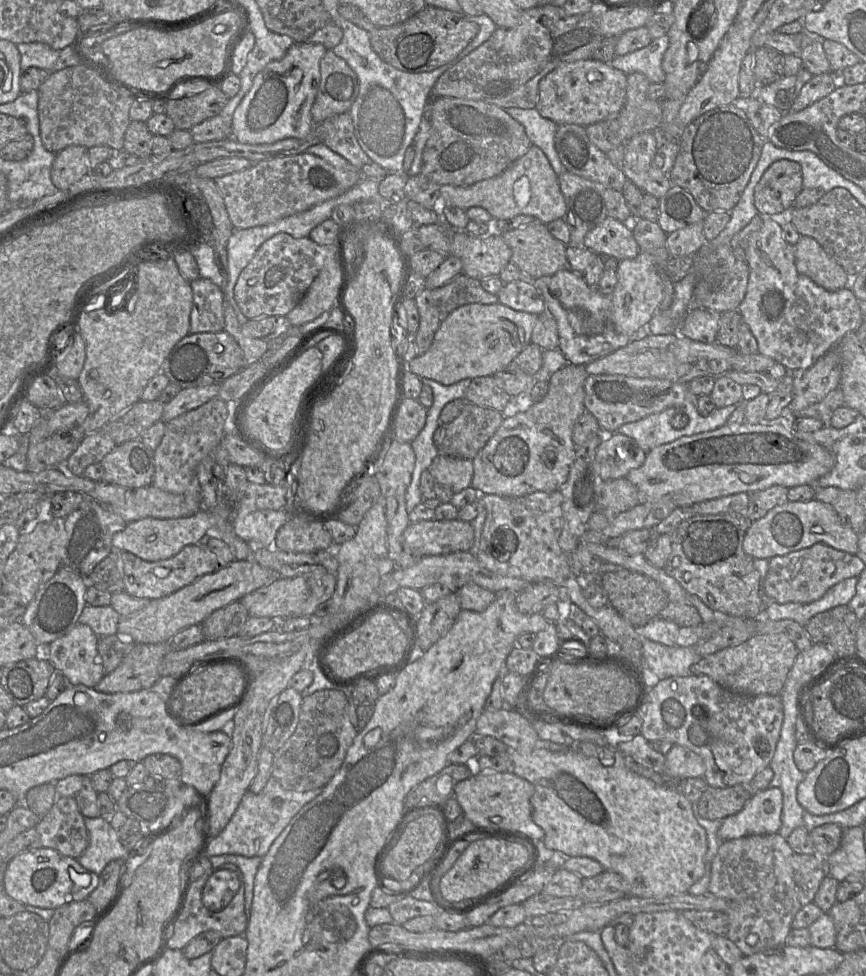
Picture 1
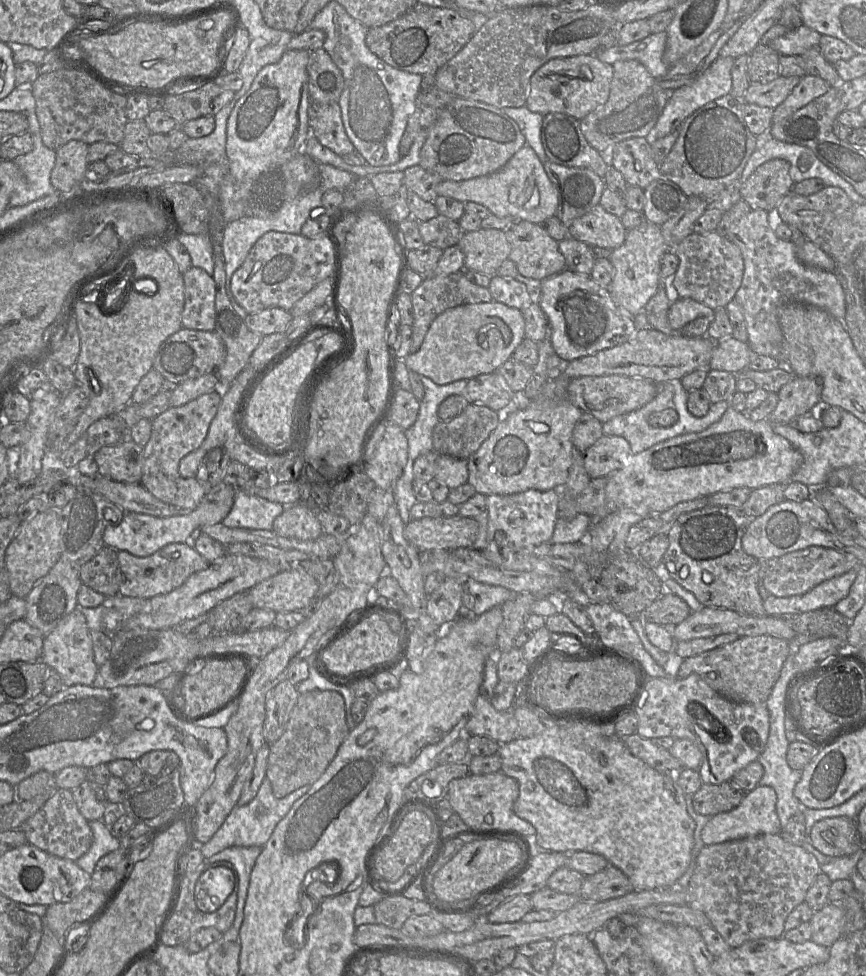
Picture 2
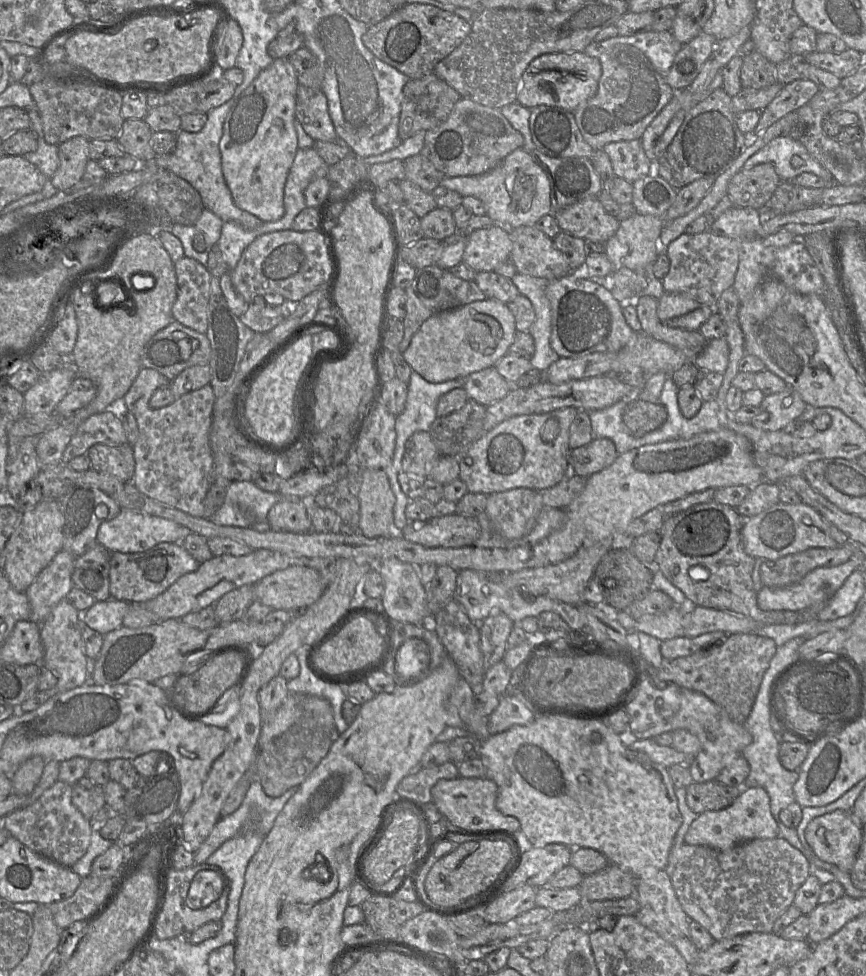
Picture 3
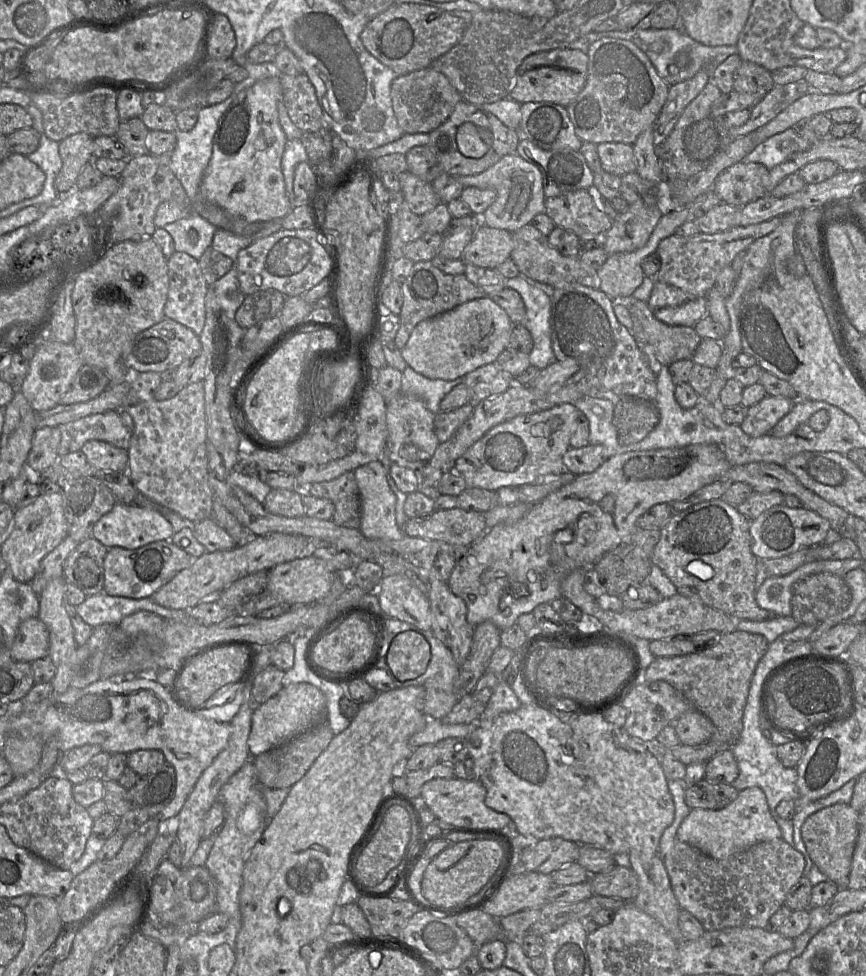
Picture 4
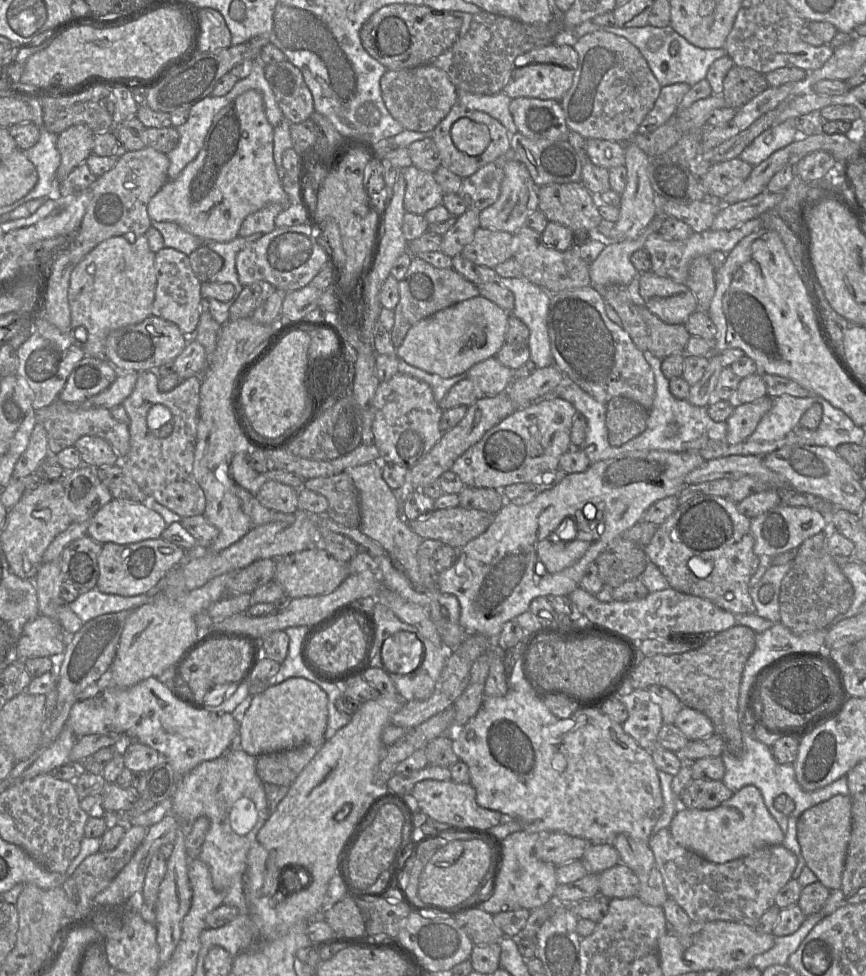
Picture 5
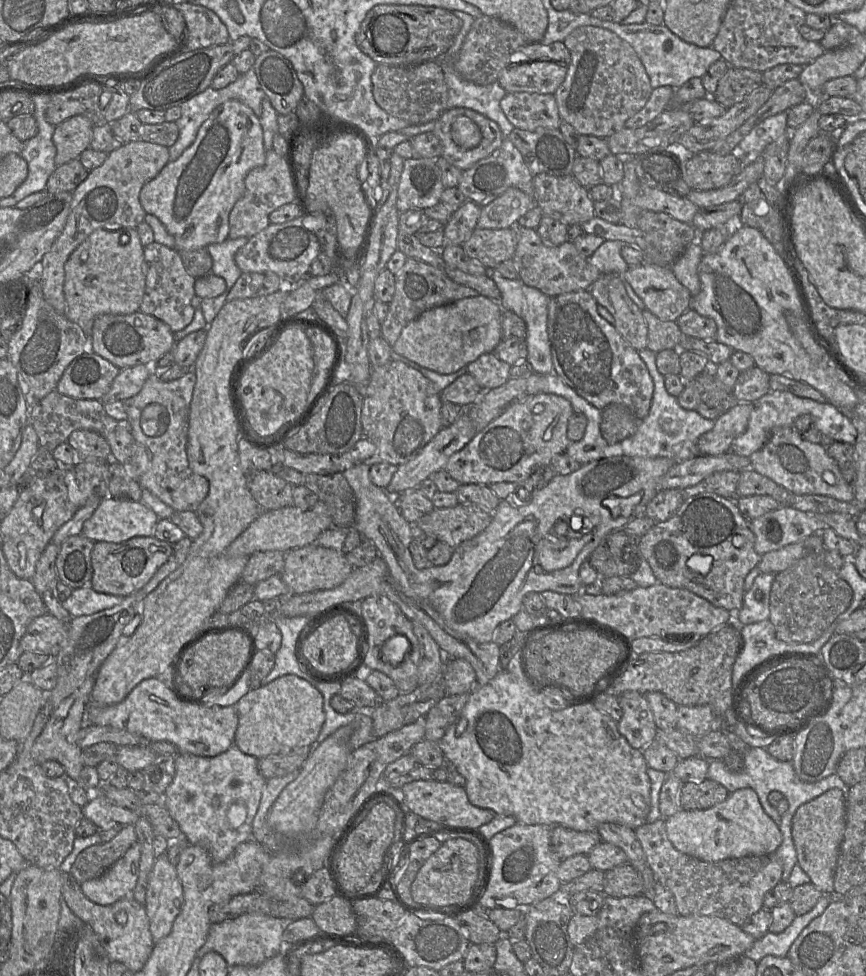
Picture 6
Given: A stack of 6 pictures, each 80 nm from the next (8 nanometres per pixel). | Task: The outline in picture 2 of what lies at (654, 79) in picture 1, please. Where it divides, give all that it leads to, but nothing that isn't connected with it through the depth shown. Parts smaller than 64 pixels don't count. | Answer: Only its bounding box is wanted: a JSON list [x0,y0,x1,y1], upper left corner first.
[593,32,669,79]

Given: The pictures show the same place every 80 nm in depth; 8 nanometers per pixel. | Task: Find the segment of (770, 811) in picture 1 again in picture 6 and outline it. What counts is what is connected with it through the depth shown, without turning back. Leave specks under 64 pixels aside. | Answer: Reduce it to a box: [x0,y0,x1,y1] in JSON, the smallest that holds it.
[666,788,783,862]

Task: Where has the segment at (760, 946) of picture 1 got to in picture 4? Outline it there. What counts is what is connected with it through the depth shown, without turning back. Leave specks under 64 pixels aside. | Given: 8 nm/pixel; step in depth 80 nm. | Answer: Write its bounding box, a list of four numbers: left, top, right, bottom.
[662,838,805,931]

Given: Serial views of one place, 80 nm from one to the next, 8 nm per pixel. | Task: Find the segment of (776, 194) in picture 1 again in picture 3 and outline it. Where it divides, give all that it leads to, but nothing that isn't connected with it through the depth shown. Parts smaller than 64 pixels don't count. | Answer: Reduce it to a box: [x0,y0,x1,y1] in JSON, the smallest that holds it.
[727,164,781,210]

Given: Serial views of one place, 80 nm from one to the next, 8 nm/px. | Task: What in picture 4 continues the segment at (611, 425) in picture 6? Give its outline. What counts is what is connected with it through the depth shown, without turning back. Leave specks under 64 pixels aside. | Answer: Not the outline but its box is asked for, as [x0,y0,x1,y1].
[613,396,658,445]

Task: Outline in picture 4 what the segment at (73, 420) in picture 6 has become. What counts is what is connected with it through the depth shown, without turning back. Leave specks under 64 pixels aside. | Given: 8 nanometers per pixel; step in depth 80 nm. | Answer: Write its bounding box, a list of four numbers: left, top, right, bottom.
[57,410,132,457]

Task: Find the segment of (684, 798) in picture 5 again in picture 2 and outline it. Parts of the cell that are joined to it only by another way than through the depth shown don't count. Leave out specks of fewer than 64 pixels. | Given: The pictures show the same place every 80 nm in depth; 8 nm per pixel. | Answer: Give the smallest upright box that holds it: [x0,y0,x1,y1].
[692,781,746,816]

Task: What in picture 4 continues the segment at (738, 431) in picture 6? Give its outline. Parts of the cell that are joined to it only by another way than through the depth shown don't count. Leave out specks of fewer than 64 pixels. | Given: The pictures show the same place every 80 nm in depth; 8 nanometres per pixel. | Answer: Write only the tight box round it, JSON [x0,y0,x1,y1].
[739,395,794,437]

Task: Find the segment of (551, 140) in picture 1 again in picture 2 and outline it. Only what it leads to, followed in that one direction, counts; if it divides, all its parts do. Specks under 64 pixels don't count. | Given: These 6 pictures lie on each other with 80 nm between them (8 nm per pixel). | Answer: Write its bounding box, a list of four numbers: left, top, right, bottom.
[502,105,550,162]

